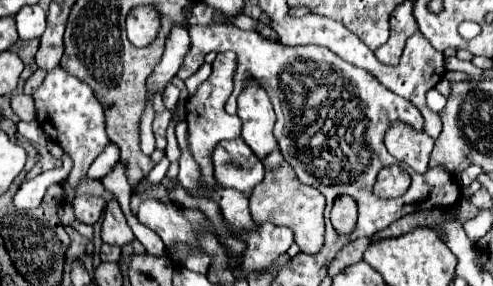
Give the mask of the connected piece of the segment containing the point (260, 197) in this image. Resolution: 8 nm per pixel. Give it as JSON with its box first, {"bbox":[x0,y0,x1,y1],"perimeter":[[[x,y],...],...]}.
{"bbox":[250,149,326,253],"perimeter":[[[276,149],[264,159],[266,177],[260,181],[250,193],[250,213],[256,223],[274,223],[284,225],[294,231],[294,241],[304,253],[318,253],[324,243],[324,215],[322,207],[326,207],[326,197],[314,187],[306,187],[298,183],[292,167],[284,161],[282,153]]]}

